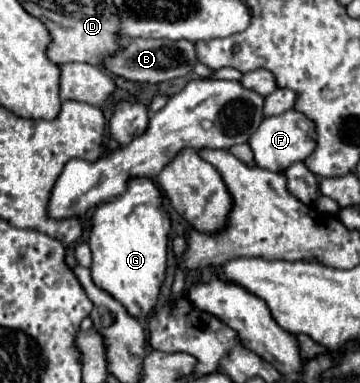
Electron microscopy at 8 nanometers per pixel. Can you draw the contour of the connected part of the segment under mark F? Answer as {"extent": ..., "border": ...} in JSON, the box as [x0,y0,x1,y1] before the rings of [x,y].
{"extent":[247,109,317,173],"border":[[[291,109],[275,117],[265,117],[247,143],[253,151],[257,167],[283,173],[289,165],[297,161],[305,161],[305,157],[313,153],[313,137],[317,137],[317,133],[313,133],[313,121],[309,121],[307,117],[301,117],[301,113],[293,113]]]}

